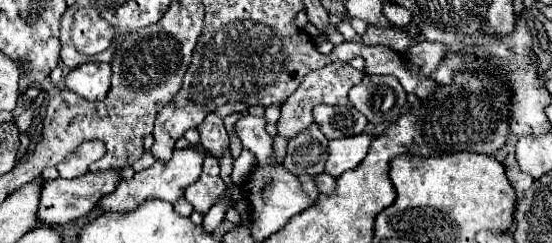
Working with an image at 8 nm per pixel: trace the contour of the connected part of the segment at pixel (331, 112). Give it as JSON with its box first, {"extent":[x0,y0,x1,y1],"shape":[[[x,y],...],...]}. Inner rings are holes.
{"extent":[313,105,367,139],"shape":[[[315,105],[313,117],[315,117],[315,123],[319,125],[319,129],[329,139],[359,135],[367,125],[367,119],[351,105],[343,105],[343,107]]]}

